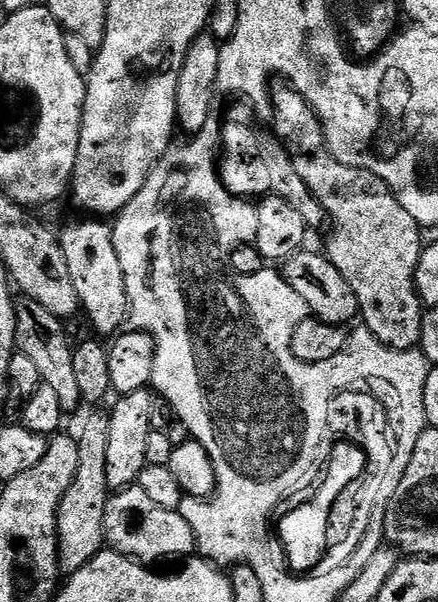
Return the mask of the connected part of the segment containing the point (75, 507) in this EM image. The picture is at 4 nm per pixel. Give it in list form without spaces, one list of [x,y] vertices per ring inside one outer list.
[[[93,415],[81,427],[81,435],[76,436],[79,445],[79,469],[75,469],[75,481],[63,493],[63,501],[57,514],[57,564],[61,567],[61,575],[74,575],[83,565],[91,562],[106,546],[105,542],[105,506],[111,494],[107,485],[107,433],[109,432],[109,416]]]

